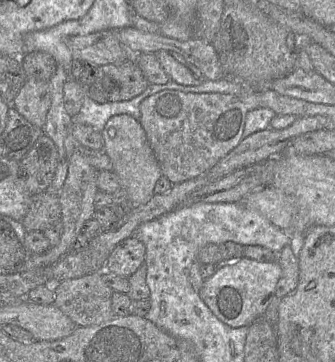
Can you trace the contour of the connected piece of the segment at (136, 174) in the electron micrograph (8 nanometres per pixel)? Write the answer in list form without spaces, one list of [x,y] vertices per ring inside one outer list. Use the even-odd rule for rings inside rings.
[[[128,114],[115,115],[106,122],[101,136],[104,142],[102,151],[112,162],[112,171],[119,179],[120,188],[127,193],[129,207],[147,203],[155,195],[154,187],[162,172],[139,120]]]

